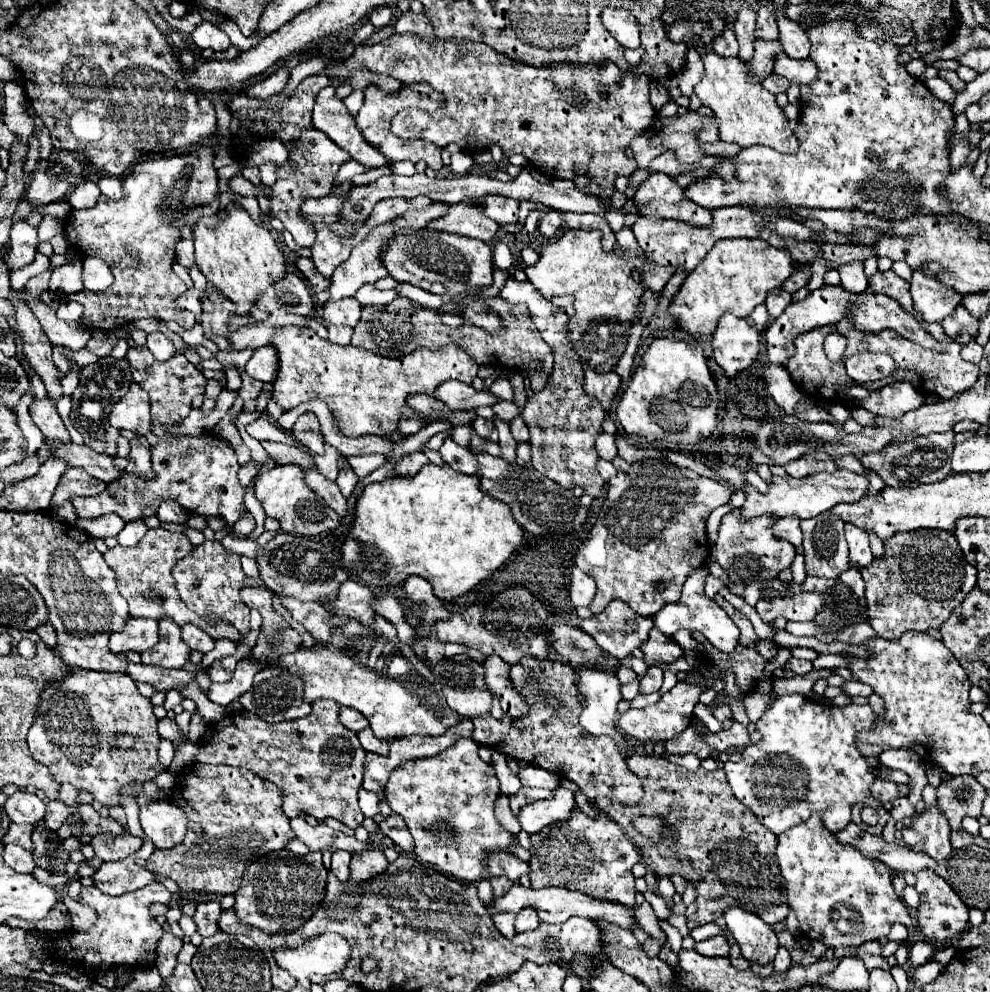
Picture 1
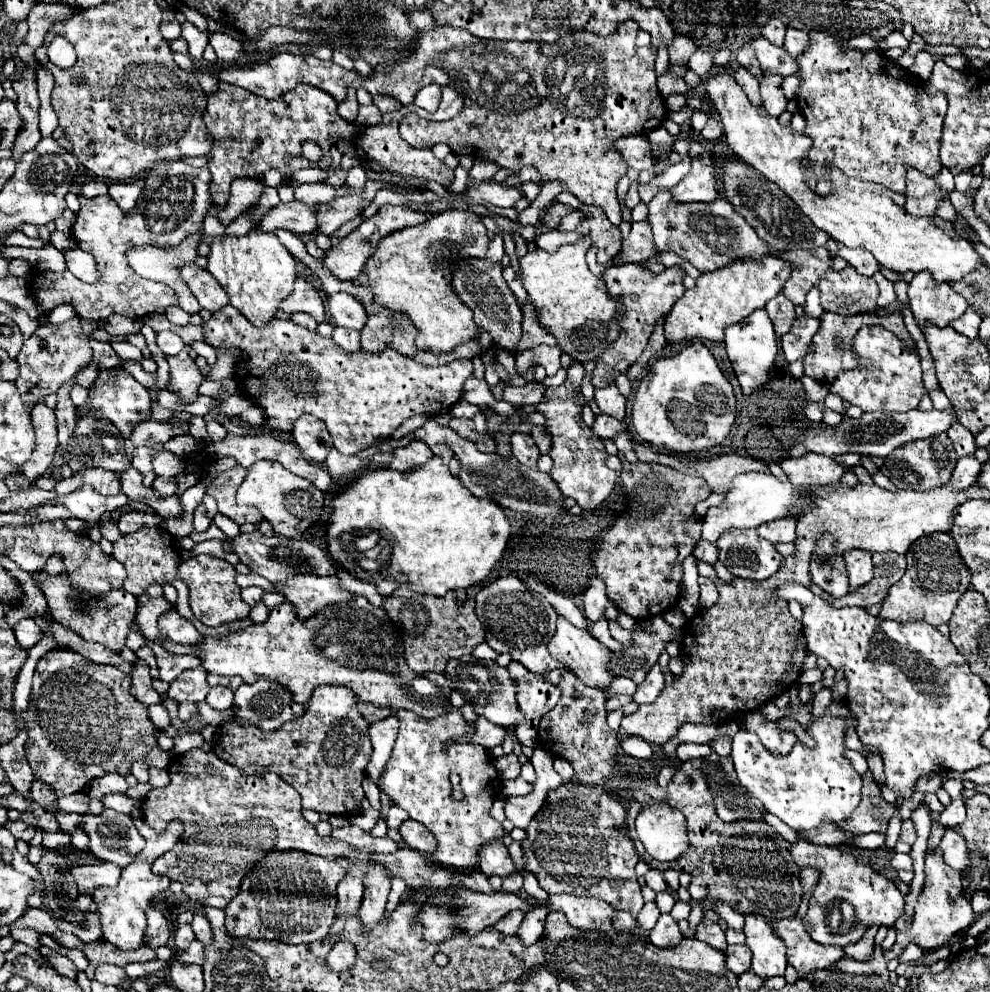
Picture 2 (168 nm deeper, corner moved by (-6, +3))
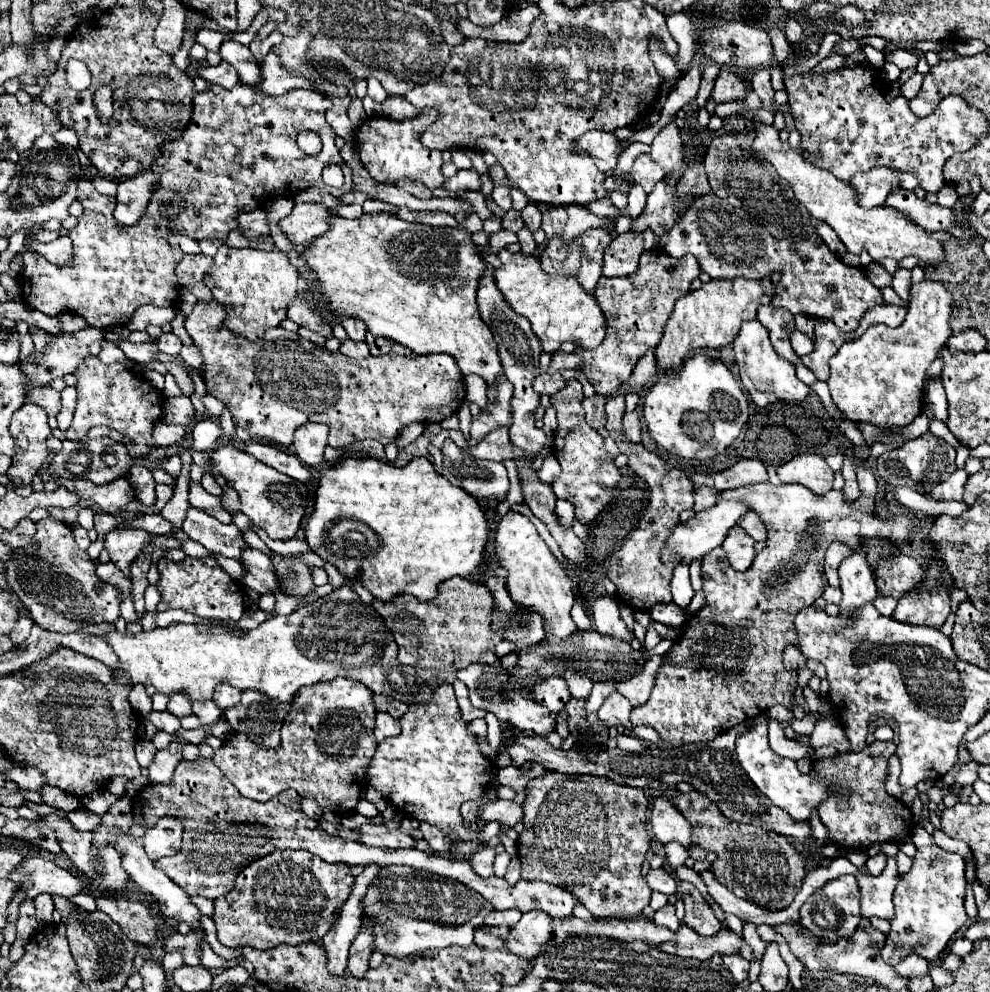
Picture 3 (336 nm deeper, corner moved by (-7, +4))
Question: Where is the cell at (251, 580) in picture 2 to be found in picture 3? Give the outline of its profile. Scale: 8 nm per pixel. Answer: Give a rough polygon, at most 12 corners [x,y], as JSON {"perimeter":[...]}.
{"perimeter":[[217,554],[219,566],[237,582],[245,570],[239,562]]}

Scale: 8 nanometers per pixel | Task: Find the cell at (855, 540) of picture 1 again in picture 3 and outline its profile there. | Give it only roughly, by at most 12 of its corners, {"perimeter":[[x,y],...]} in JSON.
{"perimeter":[[861,552],[839,566],[841,610],[875,600],[873,572]]}

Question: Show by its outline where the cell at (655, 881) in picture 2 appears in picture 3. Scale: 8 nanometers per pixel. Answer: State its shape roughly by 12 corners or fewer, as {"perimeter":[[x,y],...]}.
{"perimeter":[[665,868],[651,870],[647,884],[651,890],[675,894],[677,888]]}

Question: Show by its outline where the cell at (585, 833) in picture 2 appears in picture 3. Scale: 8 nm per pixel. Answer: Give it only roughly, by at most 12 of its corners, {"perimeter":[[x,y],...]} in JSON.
{"perimeter":[[595,776],[533,778],[523,880],[597,918],[651,900],[647,796]]}

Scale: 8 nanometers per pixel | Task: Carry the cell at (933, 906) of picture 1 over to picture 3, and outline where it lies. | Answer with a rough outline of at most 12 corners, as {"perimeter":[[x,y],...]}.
{"perimeter":[[921,826],[881,950],[941,958],[967,922],[965,860]]}

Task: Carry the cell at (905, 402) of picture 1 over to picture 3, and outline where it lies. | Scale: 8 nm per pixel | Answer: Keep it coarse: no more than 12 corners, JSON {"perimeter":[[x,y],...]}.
{"perimeter":[[943,282],[911,286],[901,326],[869,326],[829,360],[839,410],[907,426],[951,336]]}

